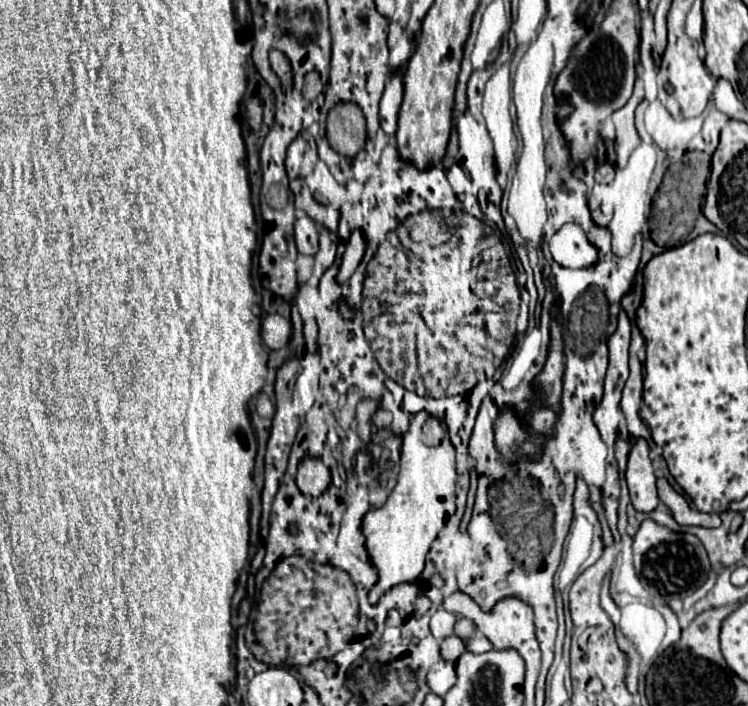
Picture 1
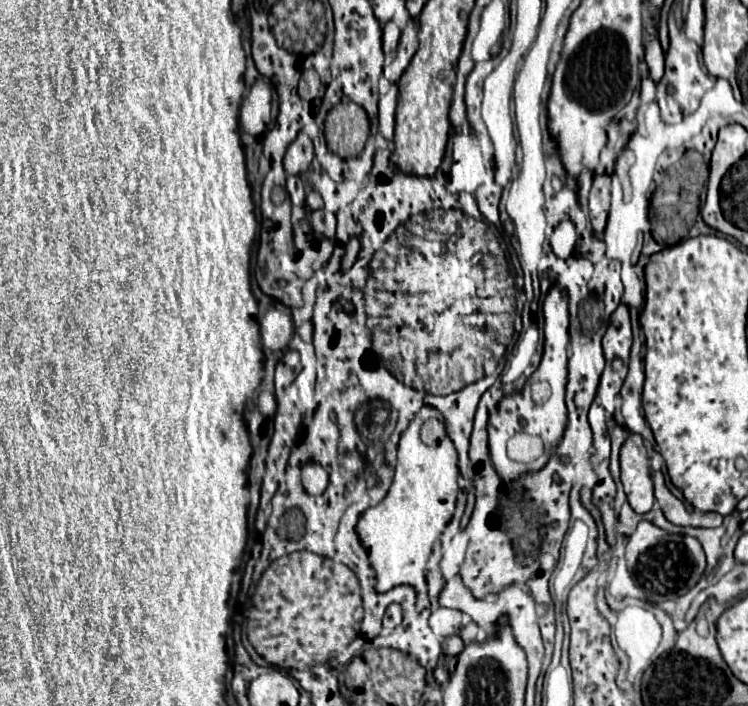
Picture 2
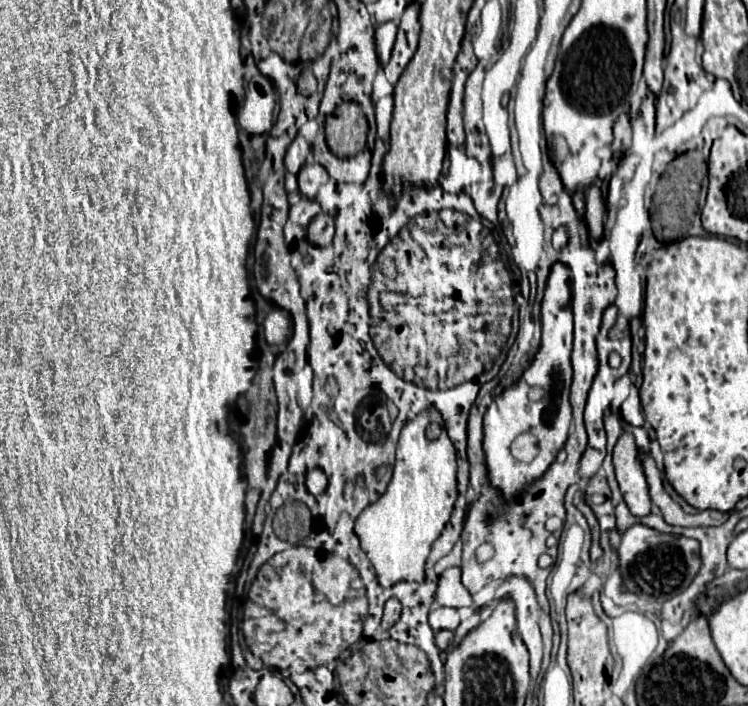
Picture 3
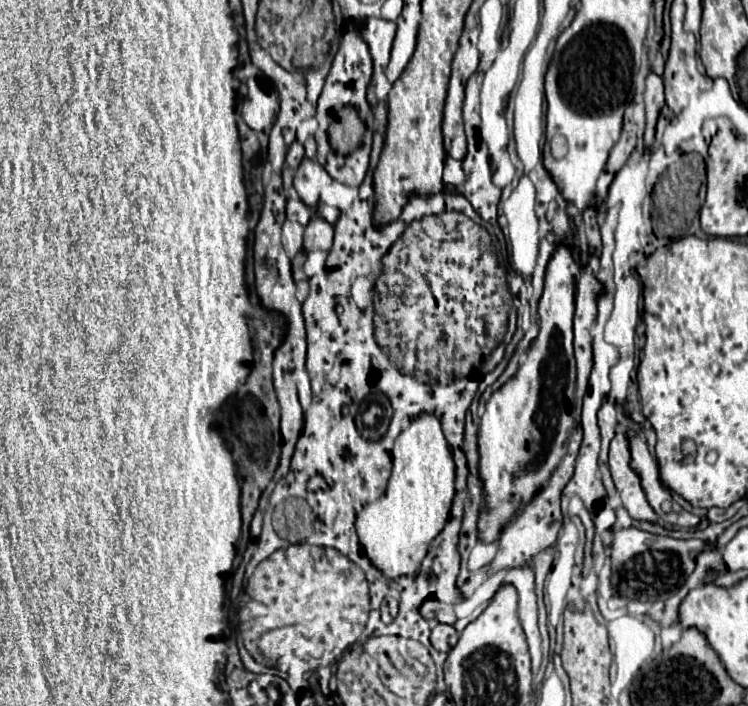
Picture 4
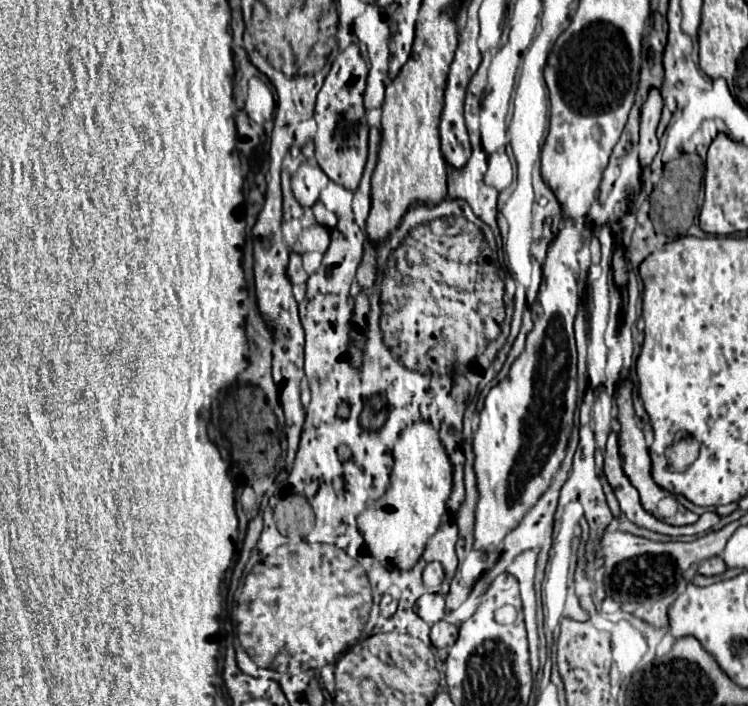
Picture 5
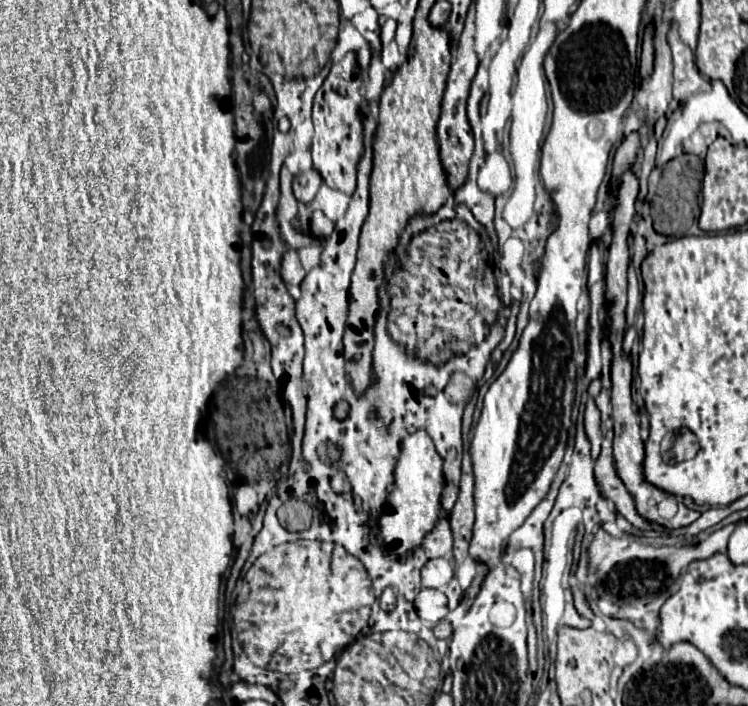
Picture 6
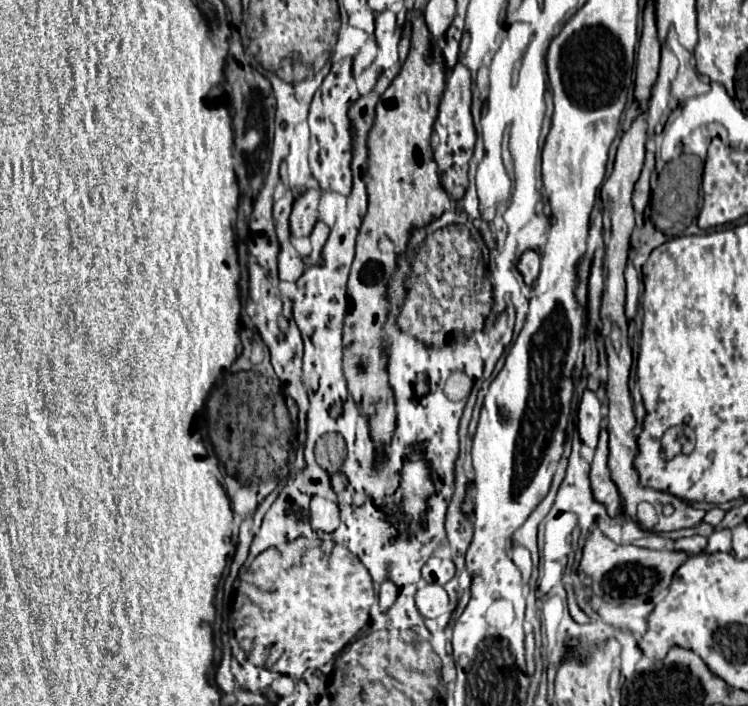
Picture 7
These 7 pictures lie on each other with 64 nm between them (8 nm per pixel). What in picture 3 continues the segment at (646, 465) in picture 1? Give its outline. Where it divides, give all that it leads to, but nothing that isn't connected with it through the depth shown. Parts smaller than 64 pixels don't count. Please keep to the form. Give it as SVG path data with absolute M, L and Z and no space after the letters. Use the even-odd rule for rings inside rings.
M624 430L614 446L614 474L616 482L620 486L620 492L624 496L626 506L636 518L648 516L652 512L652 502L648 494L646 476L642 470L642 464L638 460L638 446L634 442L632 432Z

